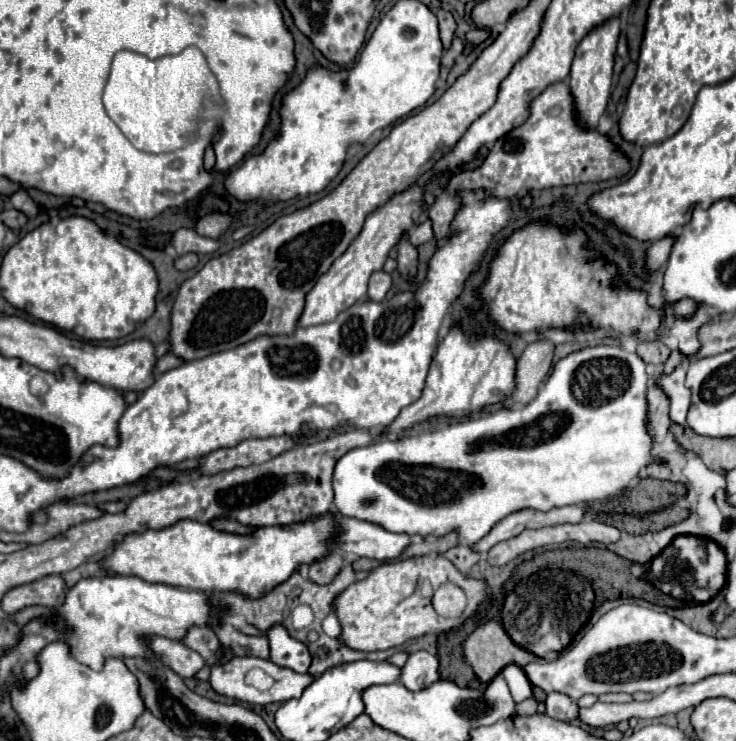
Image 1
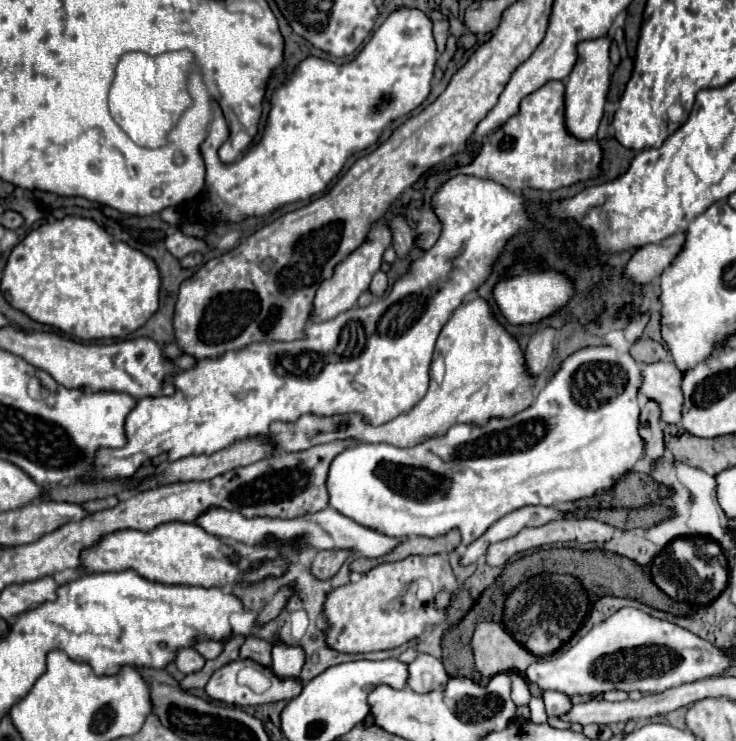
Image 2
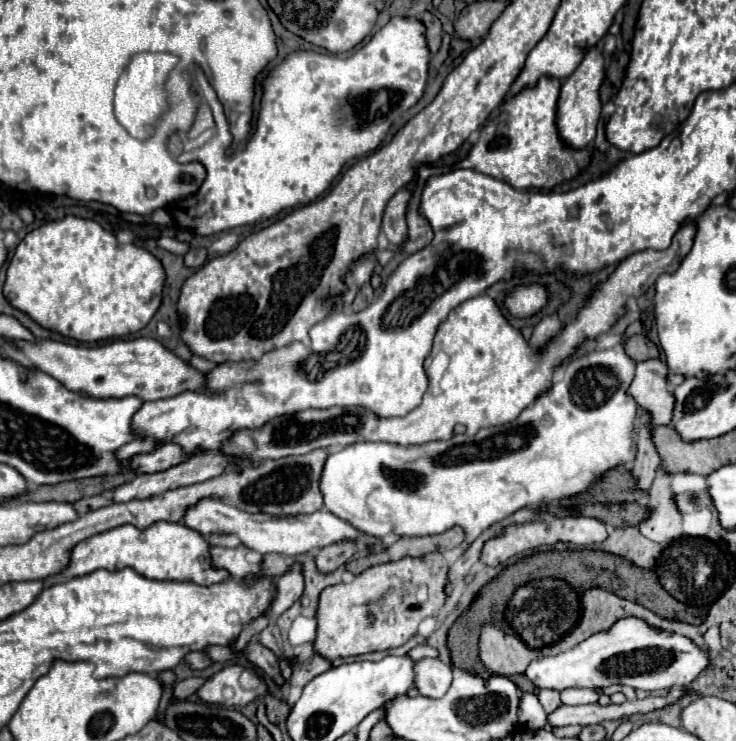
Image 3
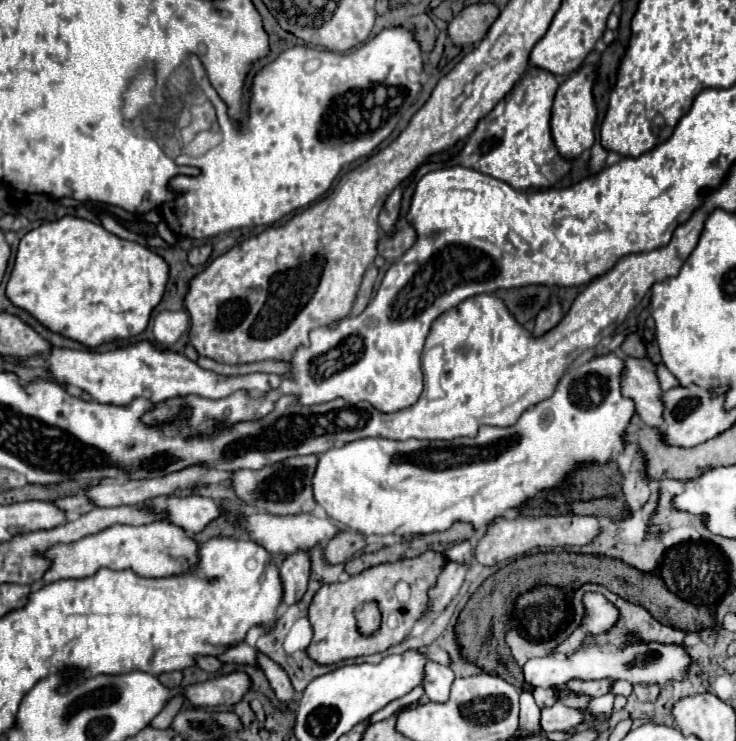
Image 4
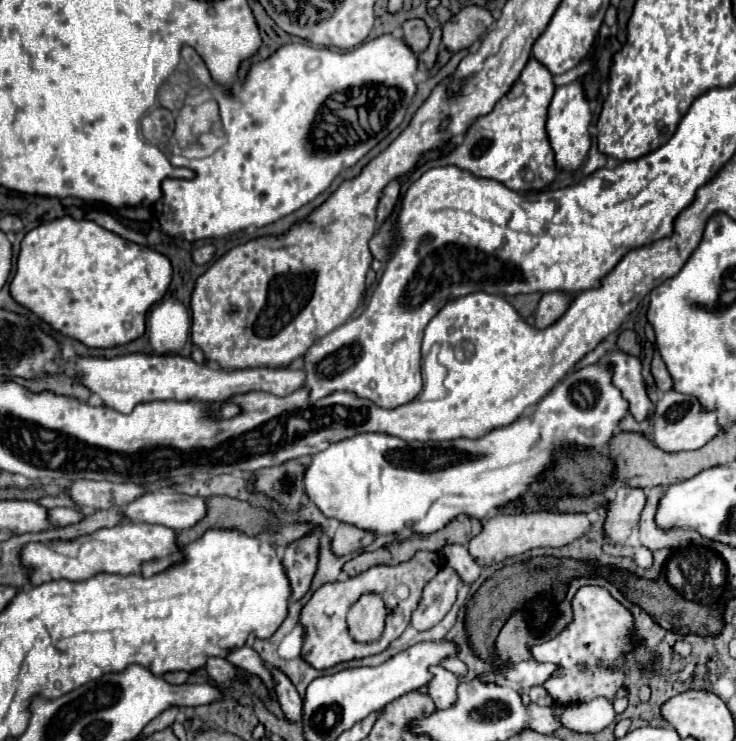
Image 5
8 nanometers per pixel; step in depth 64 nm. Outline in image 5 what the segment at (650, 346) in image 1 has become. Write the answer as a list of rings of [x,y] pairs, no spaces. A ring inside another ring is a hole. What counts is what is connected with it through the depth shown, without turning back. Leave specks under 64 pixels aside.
[[[624,330],[618,336],[618,350],[630,354],[630,356],[640,356],[642,354],[642,346],[638,342],[638,336],[634,330]]]

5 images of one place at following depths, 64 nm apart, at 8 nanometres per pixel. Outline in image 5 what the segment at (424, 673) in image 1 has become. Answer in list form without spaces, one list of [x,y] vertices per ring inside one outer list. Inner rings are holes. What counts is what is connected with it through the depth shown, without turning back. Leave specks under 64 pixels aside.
[[[432,666],[432,680],[428,682],[428,696],[434,700],[436,708],[448,708],[456,700],[458,678],[442,666]]]

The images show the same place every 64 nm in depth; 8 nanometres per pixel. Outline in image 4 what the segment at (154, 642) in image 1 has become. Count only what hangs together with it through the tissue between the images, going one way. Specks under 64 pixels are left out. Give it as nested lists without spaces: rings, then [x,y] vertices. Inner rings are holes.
[[[196,656],[196,666],[200,666],[206,672],[216,672],[222,666],[222,662],[216,656]]]

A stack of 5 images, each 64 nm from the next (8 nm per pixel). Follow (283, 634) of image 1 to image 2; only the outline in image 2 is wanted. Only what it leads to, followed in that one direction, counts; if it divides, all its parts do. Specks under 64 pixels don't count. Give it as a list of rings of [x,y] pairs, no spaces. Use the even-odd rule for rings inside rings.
[[[282,640],[272,644],[272,670],[278,676],[298,676],[304,668],[304,650],[300,646],[288,646]]]

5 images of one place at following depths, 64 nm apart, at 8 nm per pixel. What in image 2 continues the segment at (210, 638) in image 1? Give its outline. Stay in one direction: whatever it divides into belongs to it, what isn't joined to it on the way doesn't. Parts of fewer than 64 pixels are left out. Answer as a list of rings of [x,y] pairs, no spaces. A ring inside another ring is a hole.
[[[202,640],[200,644],[194,644],[194,650],[200,652],[206,660],[212,660],[222,652],[222,642],[218,642],[218,640]]]

